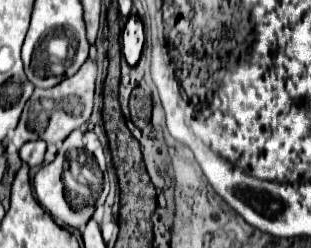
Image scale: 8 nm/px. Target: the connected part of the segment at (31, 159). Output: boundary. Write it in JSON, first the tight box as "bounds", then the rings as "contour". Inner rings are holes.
{"bounds":[20,140,46,166],"contour":[[[44,140],[28,142],[20,148],[20,158],[30,166],[40,166],[44,162],[44,154],[46,154],[46,142]]]}

